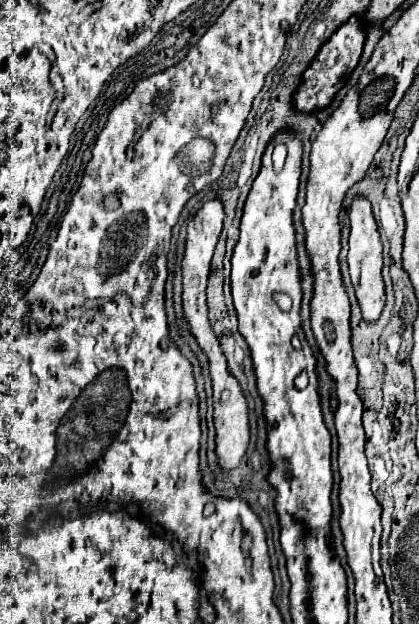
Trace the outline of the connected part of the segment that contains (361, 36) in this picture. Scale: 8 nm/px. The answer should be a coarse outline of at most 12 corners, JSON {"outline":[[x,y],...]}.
{"outline":[[352,16],[320,48],[294,94],[296,110],[328,106],[362,56]]}

